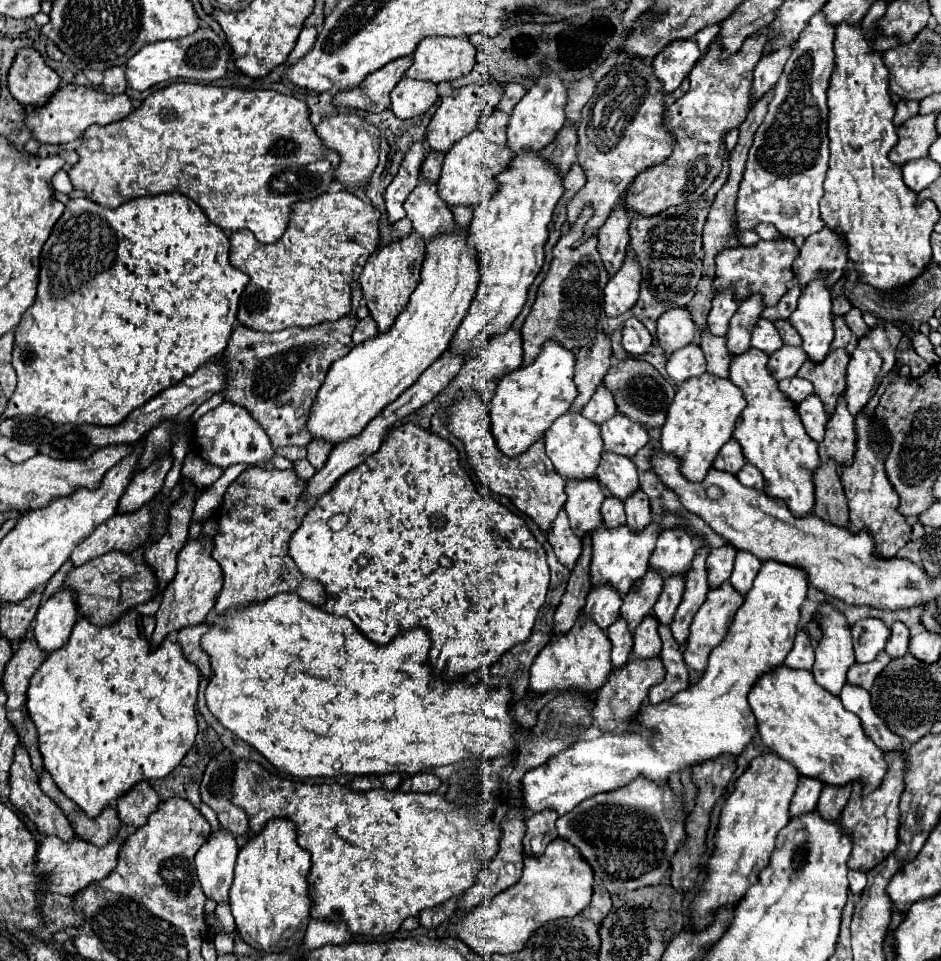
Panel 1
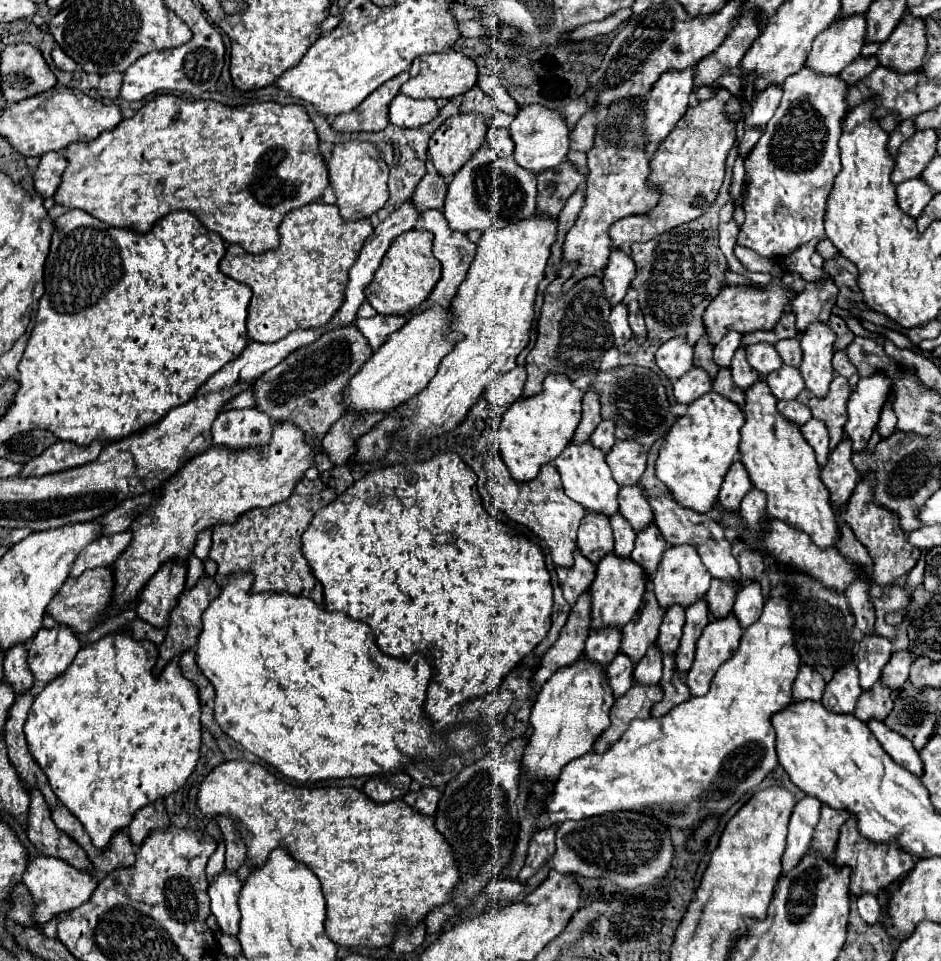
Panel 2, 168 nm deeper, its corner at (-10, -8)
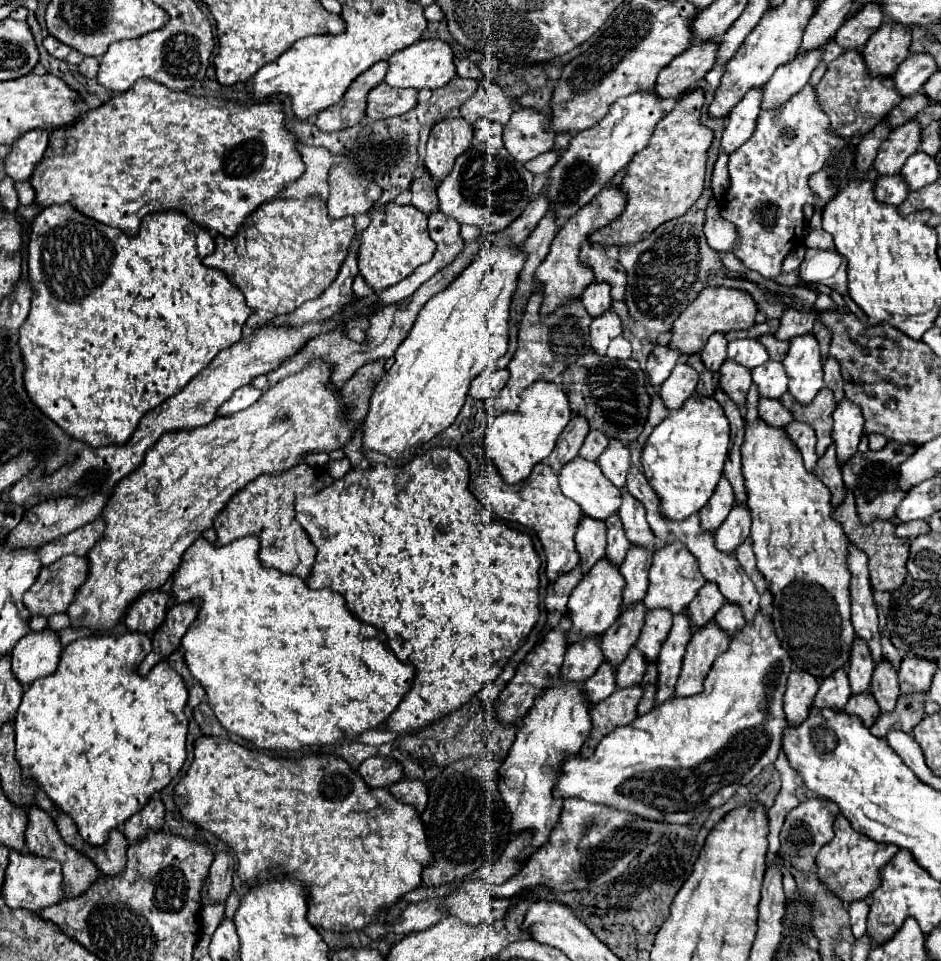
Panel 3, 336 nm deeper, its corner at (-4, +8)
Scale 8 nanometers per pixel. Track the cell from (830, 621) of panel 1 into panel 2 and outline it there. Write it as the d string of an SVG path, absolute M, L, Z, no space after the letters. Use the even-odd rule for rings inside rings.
M851 664L847 668L843 668L843 672L837 672L833 676L833 680L825 686L825 694L823 694L821 704L829 712L853 714L857 698L861 696L861 692L863 690L859 688L859 672Z

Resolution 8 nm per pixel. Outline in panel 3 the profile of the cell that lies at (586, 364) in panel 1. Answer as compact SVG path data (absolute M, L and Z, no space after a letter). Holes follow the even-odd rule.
M573 414L573 418L569 420L569 424L565 426L565 430L559 436L555 450L549 456L549 466L555 472L559 472L565 462L569 462L571 458L577 456L577 452L579 452L579 448L583 444L583 438L587 436L587 432L589 432L589 426L585 422L585 416Z

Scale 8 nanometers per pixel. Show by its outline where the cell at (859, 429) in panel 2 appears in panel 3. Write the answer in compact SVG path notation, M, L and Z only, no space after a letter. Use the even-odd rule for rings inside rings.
M843 398L833 412L833 420L833 442L837 446L837 458L839 462L847 462L857 452L857 444L863 436L865 418L861 416L861 408L857 408L853 400Z

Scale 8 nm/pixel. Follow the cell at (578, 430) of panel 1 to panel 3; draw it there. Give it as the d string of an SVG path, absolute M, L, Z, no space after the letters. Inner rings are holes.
M581 456L569 460L569 464L561 468L559 486L565 496L581 506L583 514L597 520L609 518L621 506L621 490L605 480L597 462Z

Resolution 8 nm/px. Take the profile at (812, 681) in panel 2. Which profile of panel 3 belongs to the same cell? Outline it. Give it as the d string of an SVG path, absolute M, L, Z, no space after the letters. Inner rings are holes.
M793 670L789 674L787 692L785 692L785 714L789 724L801 724L807 718L817 688L819 682L815 676L809 676L809 672Z

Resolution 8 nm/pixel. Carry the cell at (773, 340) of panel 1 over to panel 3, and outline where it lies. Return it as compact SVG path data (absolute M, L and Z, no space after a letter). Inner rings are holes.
M743 338L743 340L729 342L727 358L735 360L747 368L755 368L755 366L761 366L769 360L769 352L765 352L765 346L759 340Z

